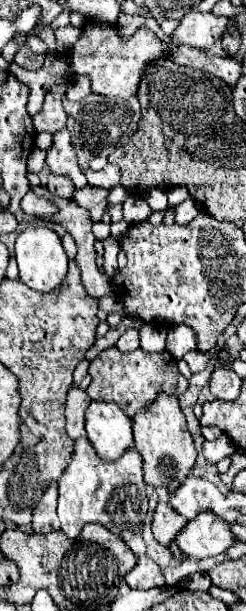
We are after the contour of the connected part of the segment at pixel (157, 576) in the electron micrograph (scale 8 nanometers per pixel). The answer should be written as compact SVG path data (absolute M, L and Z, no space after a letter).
M139 556L137 566L125 576L125 582L129 584L129 588L135 588L135 590L149 590L149 588L165 586L161 568L147 556Z

